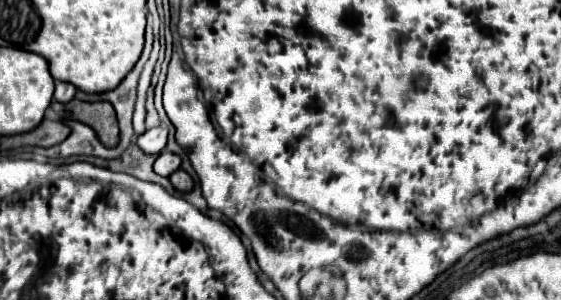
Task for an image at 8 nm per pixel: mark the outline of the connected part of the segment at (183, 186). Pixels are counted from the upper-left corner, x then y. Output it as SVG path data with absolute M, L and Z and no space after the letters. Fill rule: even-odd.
M179 168L175 174L171 174L169 180L171 180L171 184L173 184L179 192L191 192L191 190L193 190L193 178L191 178L183 168Z

